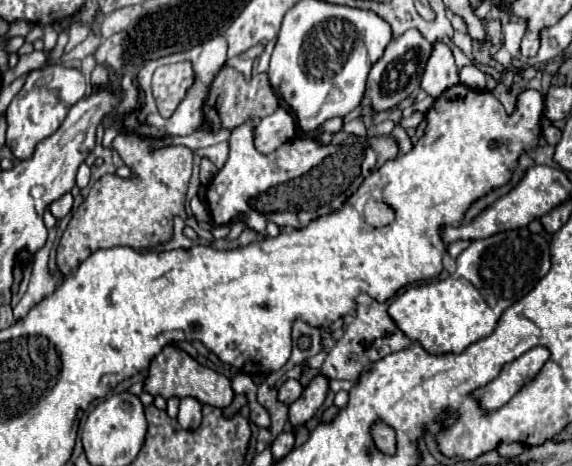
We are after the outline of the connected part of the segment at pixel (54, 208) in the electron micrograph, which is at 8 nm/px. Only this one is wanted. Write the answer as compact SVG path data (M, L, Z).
M68 192L68 194L64 194L60 200L56 200L56 202L52 202L50 204L50 212L52 212L52 216L54 218L64 218L68 212L70 212L70 208L72 208L72 194Z

